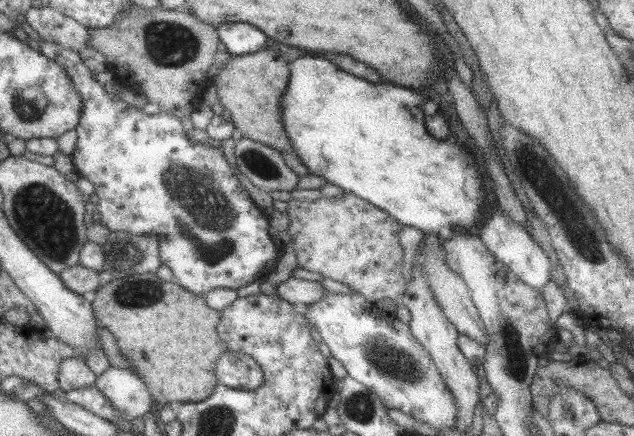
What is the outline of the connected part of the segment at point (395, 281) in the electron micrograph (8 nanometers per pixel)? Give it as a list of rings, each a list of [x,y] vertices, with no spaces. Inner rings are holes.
[[[345,192],[345,195],[339,197],[320,196],[316,201],[289,200],[285,215],[289,219],[287,233],[289,233],[293,254],[297,258],[297,268],[339,281],[362,295],[369,303],[375,304],[379,299],[391,299],[398,303],[404,296],[406,281],[401,274],[403,249],[397,234],[402,225],[388,213],[364,199]]]

